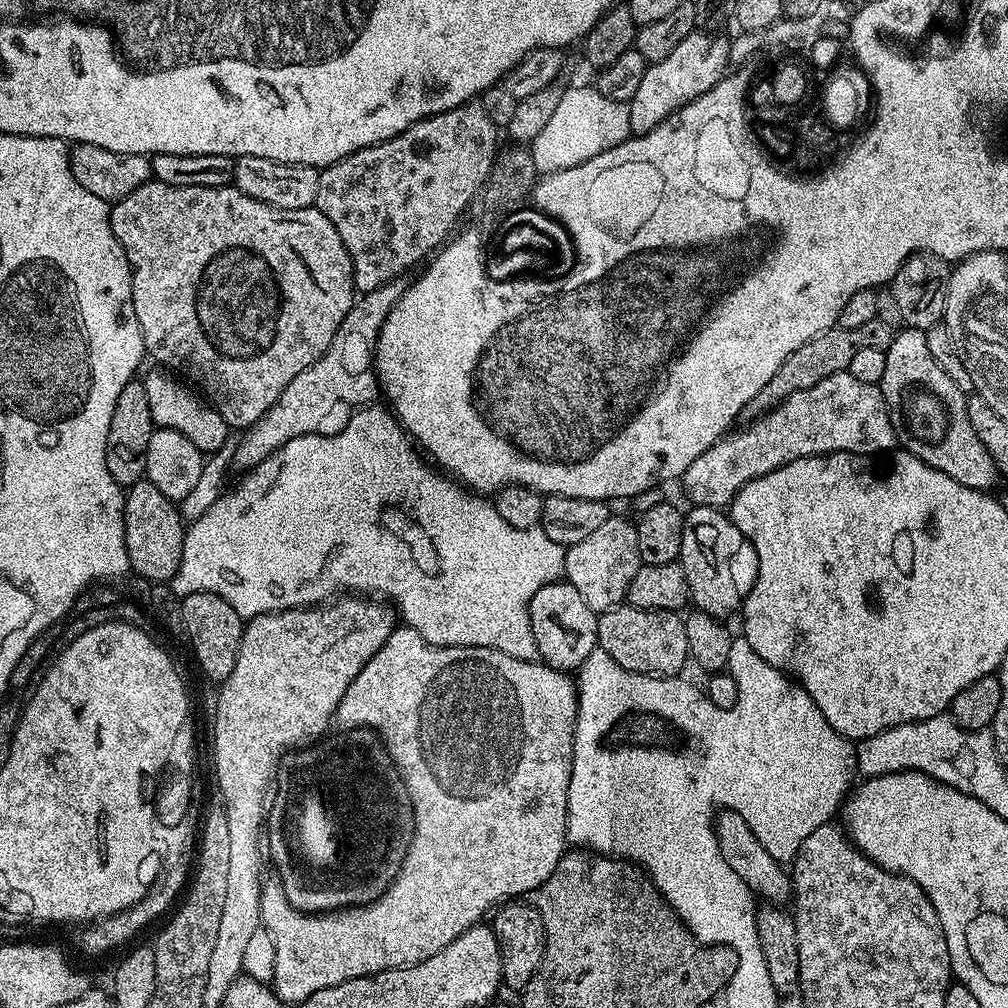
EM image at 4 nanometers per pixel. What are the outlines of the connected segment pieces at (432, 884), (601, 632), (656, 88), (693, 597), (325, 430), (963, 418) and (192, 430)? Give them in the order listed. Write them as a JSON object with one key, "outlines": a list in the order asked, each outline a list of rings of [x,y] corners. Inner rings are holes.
{"outlines":[[[[397,626],[382,642],[382,650],[362,666],[358,678],[350,682],[346,694],[342,694],[342,702],[338,702],[338,710],[334,717],[341,729],[370,728],[383,740],[384,748],[390,759],[400,772],[401,780],[409,792],[413,804],[414,826],[413,838],[405,860],[397,872],[392,884],[385,892],[369,904],[360,907],[342,908],[340,911],[322,912],[312,915],[300,912],[290,904],[283,892],[279,879],[265,879],[260,885],[260,922],[263,928],[274,938],[274,974],[270,987],[276,997],[289,1006],[294,1006],[310,994],[318,994],[318,990],[338,986],[347,980],[373,976],[391,968],[405,968],[411,964],[422,962],[438,950],[450,946],[454,938],[461,936],[467,928],[472,928],[485,919],[484,912],[491,913],[501,902],[513,898],[524,898],[535,892],[550,874],[554,874],[554,866],[564,857],[568,839],[568,791],[570,790],[570,774],[572,773],[572,755],[574,754],[574,730],[576,729],[576,709],[578,707],[578,684],[567,672],[551,668],[549,664],[536,660],[520,660],[517,656],[502,654],[497,648],[486,646],[434,646],[424,643],[418,630],[407,626]]],[[[621,606],[599,613],[598,646],[618,666],[643,676],[675,676],[683,673],[684,663],[690,660],[684,620],[675,612],[662,610]]],[[[697,30],[682,38],[682,42],[678,42],[678,46],[674,46],[674,50],[666,54],[666,58],[648,64],[642,74],[638,94],[634,94],[634,98],[627,101],[632,136],[645,136],[670,114],[713,88],[729,71],[729,43],[727,35],[715,36],[712,32]]],[[[703,506],[689,509],[682,526],[682,550],[678,563],[686,574],[691,603],[697,612],[727,618],[731,612],[739,613],[742,608],[742,588],[740,592],[730,560],[735,558],[740,547],[745,547],[746,541],[738,526],[734,526],[731,515],[721,509]]],[[[403,279],[391,280],[386,286],[378,286],[378,290],[363,293],[353,303],[346,318],[342,318],[342,326],[338,330],[338,334],[334,334],[334,342],[330,342],[326,354],[322,354],[322,358],[318,358],[318,362],[314,362],[309,368],[302,370],[302,374],[298,374],[298,378],[294,378],[294,382],[290,382],[290,386],[286,386],[286,390],[282,390],[282,394],[278,394],[278,402],[274,402],[270,406],[268,413],[262,418],[258,418],[258,422],[254,422],[251,428],[241,435],[244,437],[241,438],[240,445],[235,445],[234,448],[234,464],[237,469],[239,467],[244,468],[243,470],[256,469],[266,457],[274,454],[282,446],[286,446],[286,442],[290,442],[294,438],[338,434],[344,429],[353,412],[357,411],[365,402],[375,401],[372,399],[378,396],[378,381],[374,367],[376,336],[382,330],[390,310],[400,300],[405,287]]],[[[901,327],[884,353],[886,371],[878,387],[884,395],[899,447],[926,462],[926,466],[950,474],[962,486],[991,489],[991,484],[998,480],[994,458],[990,458],[978,434],[974,434],[974,426],[970,426],[968,396],[934,362],[934,354],[926,346],[926,331]]],[[[160,366],[152,368],[147,375],[145,373],[143,381],[153,423],[157,427],[176,429],[179,433],[185,434],[205,454],[211,454],[225,447],[230,429],[216,408],[204,401],[175,373]]]]}

